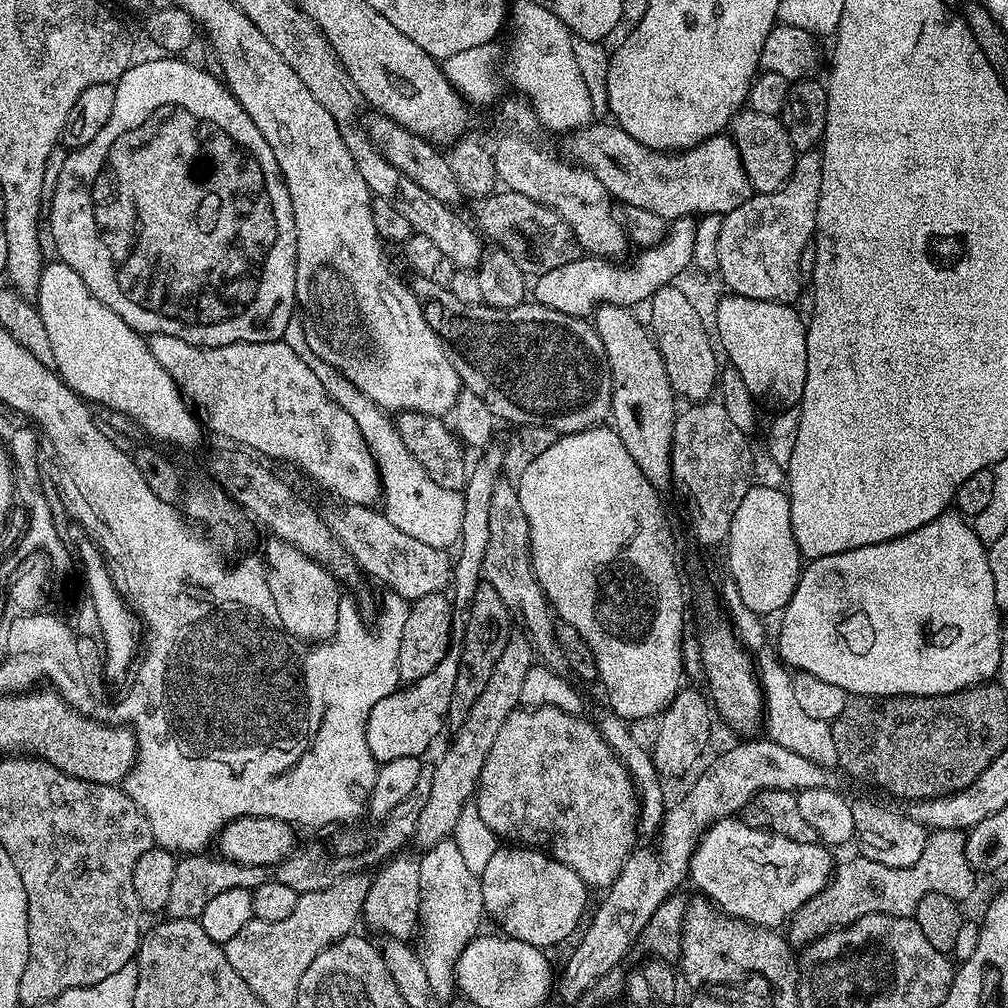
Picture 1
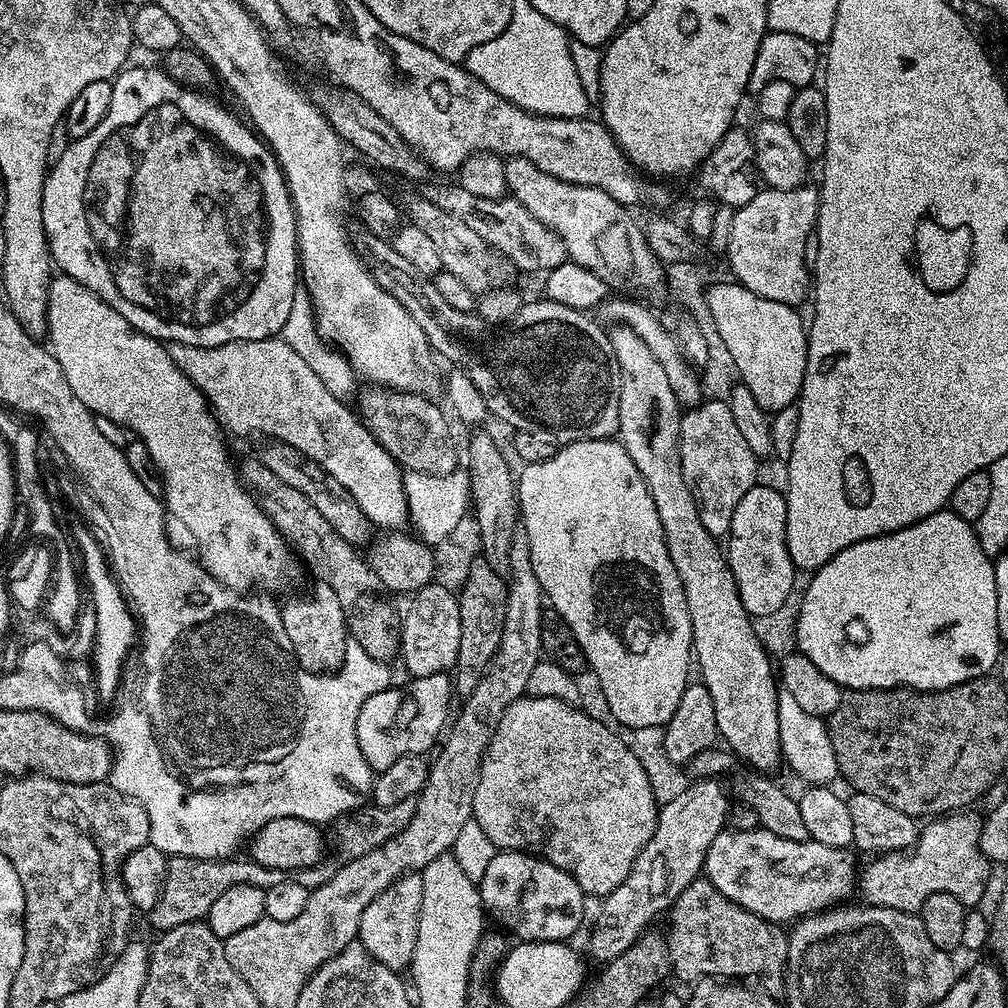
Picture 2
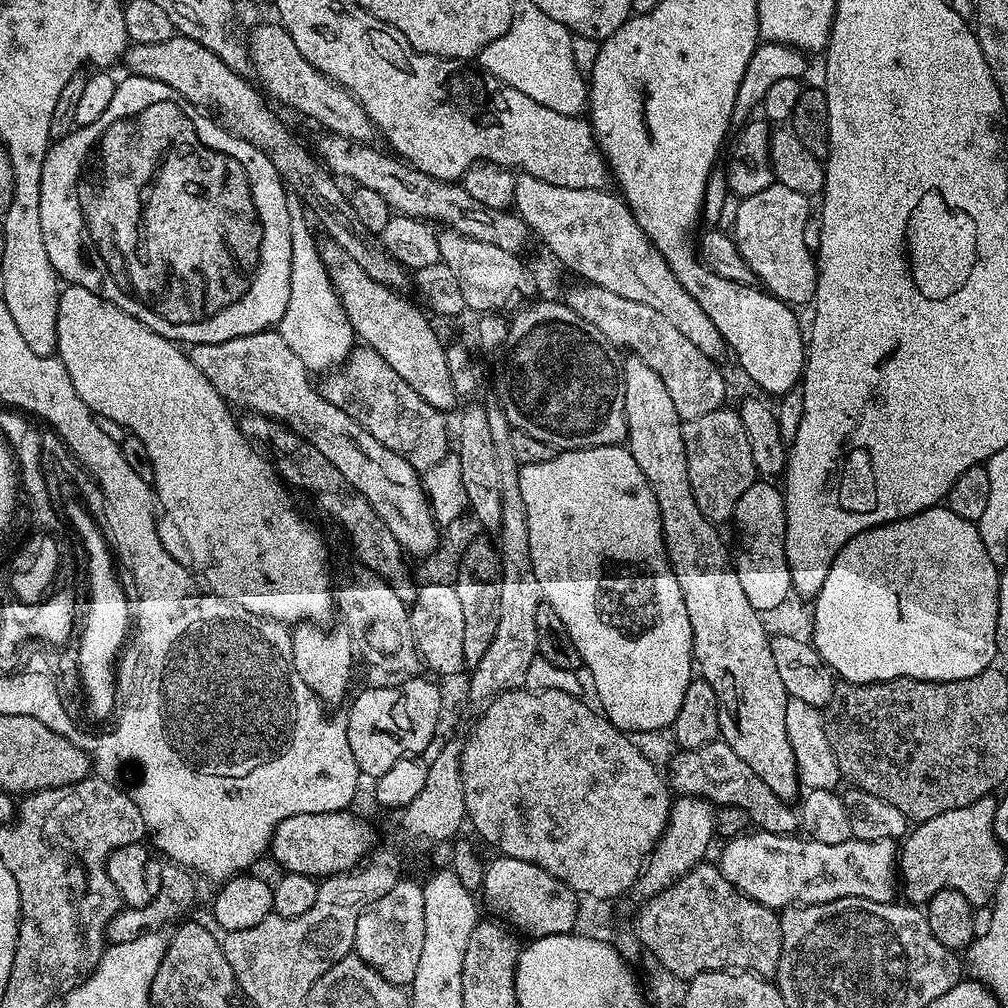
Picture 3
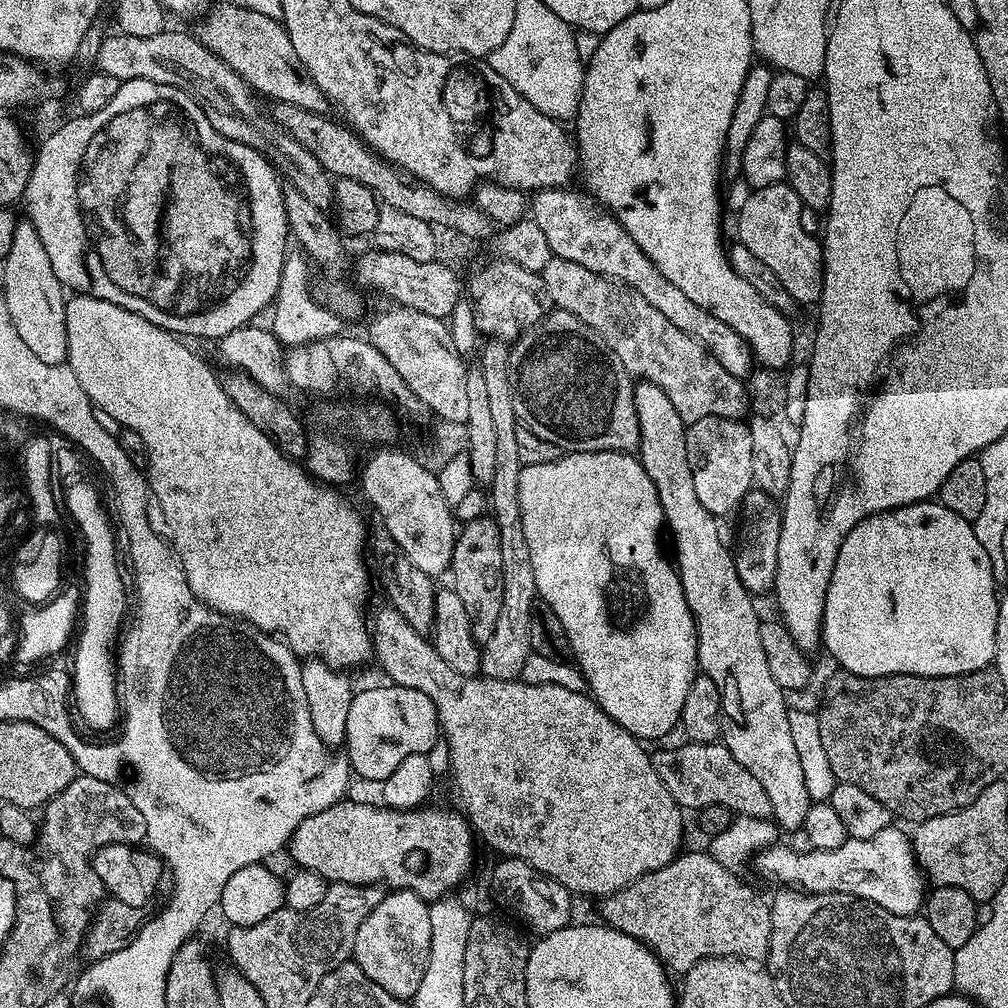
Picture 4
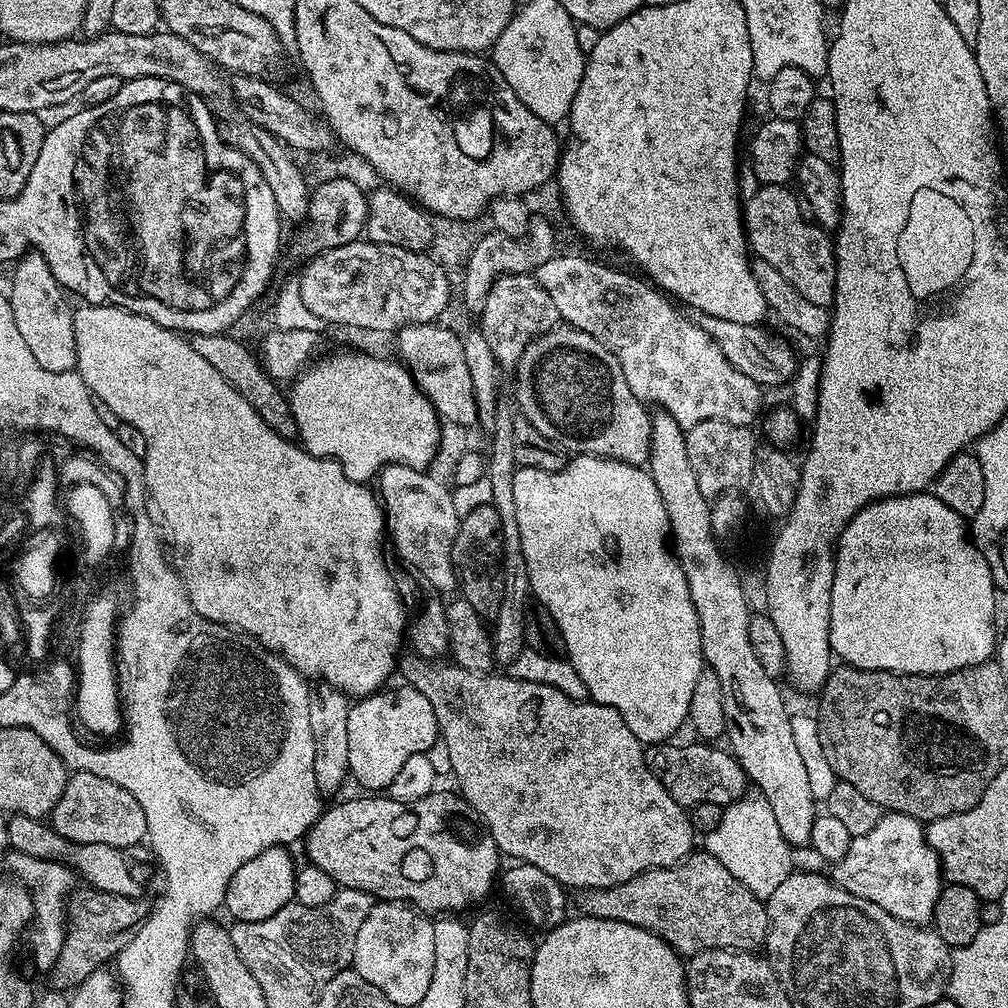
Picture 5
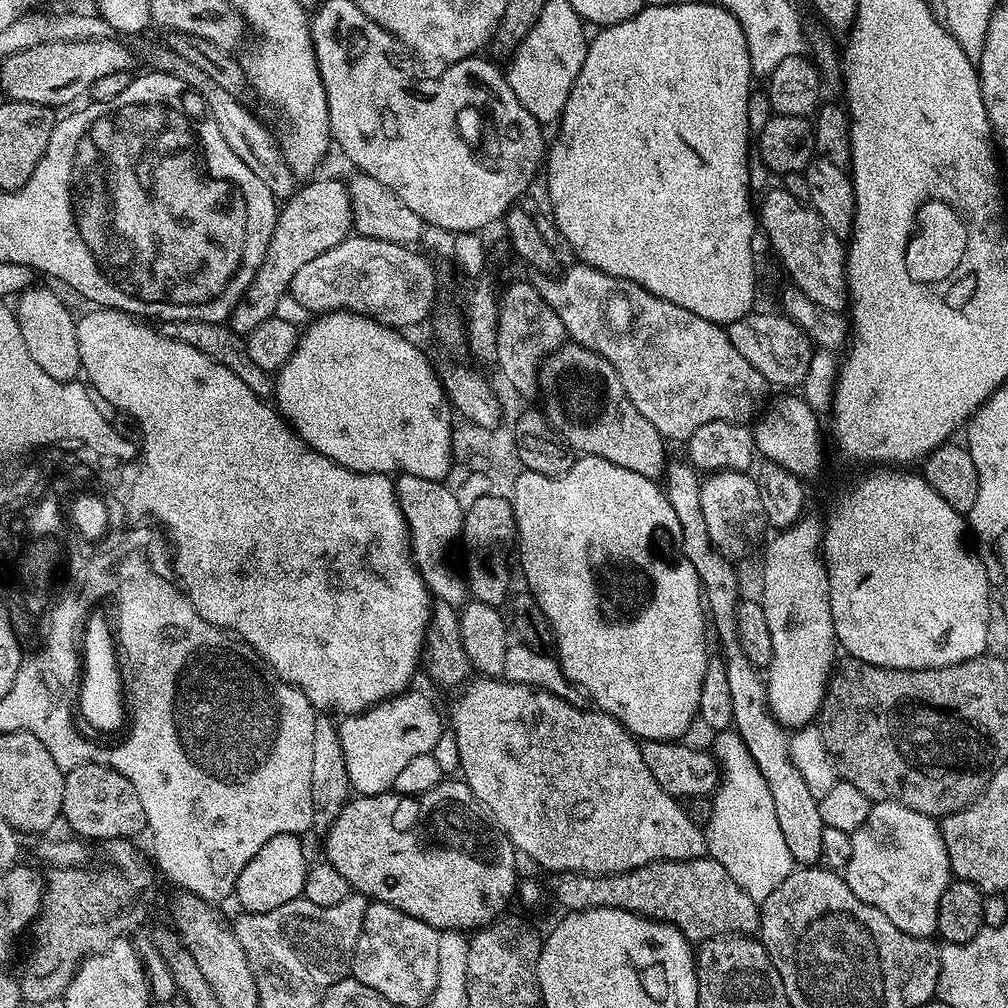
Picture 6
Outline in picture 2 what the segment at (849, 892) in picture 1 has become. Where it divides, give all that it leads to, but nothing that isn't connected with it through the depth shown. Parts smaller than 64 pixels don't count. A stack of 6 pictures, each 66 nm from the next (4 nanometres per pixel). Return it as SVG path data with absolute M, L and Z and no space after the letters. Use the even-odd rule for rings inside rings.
M972 810L945 814L925 823L928 825L919 829L916 843L907 854L873 859L876 861L865 872L863 869L858 880L863 903L916 914L930 894L954 894L966 906L979 905L976 903L988 888L990 869L990 862L980 849L981 823L981 817Z

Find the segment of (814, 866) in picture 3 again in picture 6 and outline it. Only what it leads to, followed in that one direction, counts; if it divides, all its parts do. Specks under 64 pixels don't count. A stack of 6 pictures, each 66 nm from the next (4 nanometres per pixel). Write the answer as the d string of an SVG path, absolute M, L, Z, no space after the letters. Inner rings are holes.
M877 800L873 803L866 822L862 822L862 826L858 826L851 837L850 862L842 872L850 890L854 890L854 894L858 894L862 902L882 910L882 914L886 914L886 918L890 918L890 922L894 922L898 930L911 936L935 937L938 902L954 879L950 858L940 836L940 824L931 816L910 810L910 806L902 806L893 800Z

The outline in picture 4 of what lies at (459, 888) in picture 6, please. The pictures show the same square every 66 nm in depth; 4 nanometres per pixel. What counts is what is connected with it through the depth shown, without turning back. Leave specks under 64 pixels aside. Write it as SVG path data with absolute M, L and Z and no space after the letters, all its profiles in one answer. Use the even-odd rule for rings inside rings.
M345 798L318 814L310 814L310 818L294 830L286 848L292 851L300 868L314 870L323 880L333 884L381 884L392 890L405 888L431 902L459 889L469 879L474 829L463 811L426 809L422 806L411 810L375 808L372 804L359 804L356 800Z

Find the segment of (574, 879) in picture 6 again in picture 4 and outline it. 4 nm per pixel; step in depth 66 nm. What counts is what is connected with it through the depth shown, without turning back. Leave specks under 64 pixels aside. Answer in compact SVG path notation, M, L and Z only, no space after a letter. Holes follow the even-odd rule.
M707 851L688 852L676 857L666 866L647 872L630 886L599 901L599 919L609 928L630 934L642 941L673 973L683 974L698 962L711 956L735 956L749 962L760 962L767 957L772 934L772 905L763 900L748 884L736 877L733 869L722 866Z

